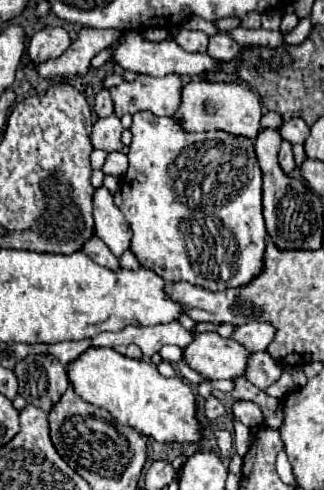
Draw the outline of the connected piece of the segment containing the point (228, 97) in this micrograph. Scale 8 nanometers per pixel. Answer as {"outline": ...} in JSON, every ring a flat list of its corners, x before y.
{"outline":[[190,81,182,89,182,103,174,113,178,125,186,129,186,133,202,133,202,131,226,131,232,135,242,135,248,139,256,139,260,131,260,97,236,83,210,83,210,81]]}

